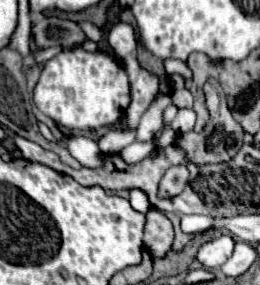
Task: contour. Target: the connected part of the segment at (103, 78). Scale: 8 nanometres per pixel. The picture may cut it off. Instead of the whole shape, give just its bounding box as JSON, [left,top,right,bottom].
[35,49,131,131]

